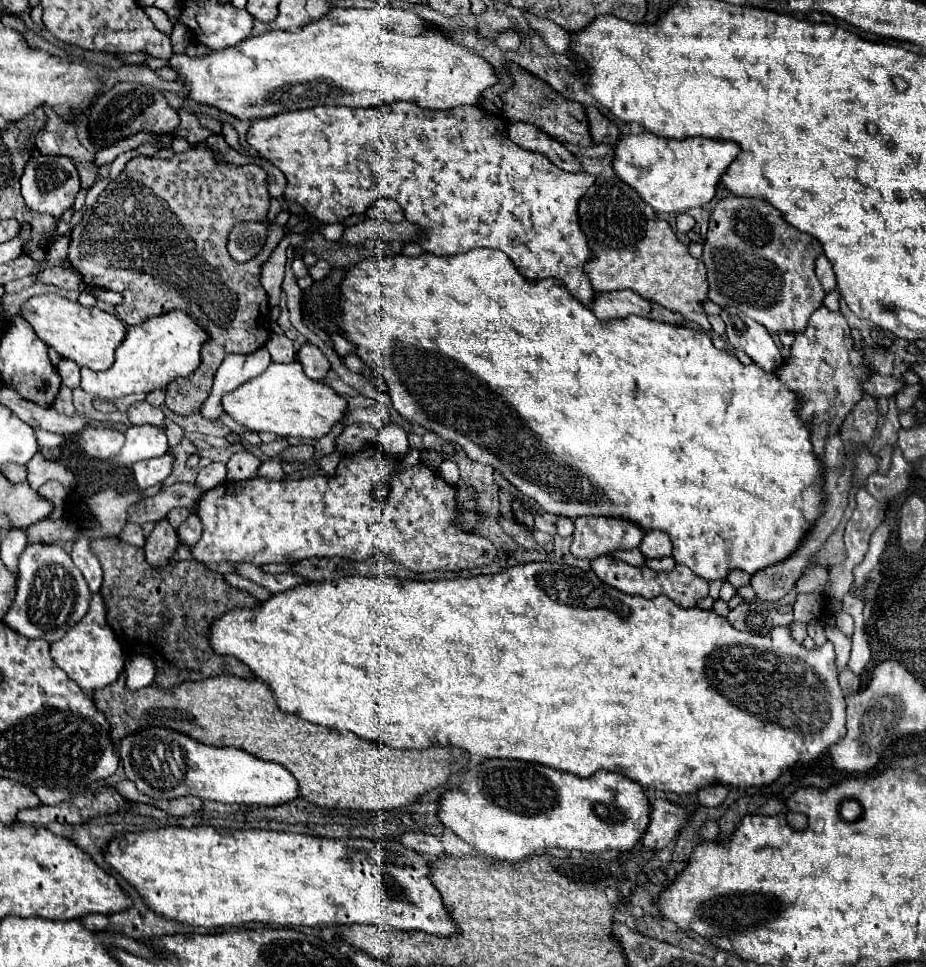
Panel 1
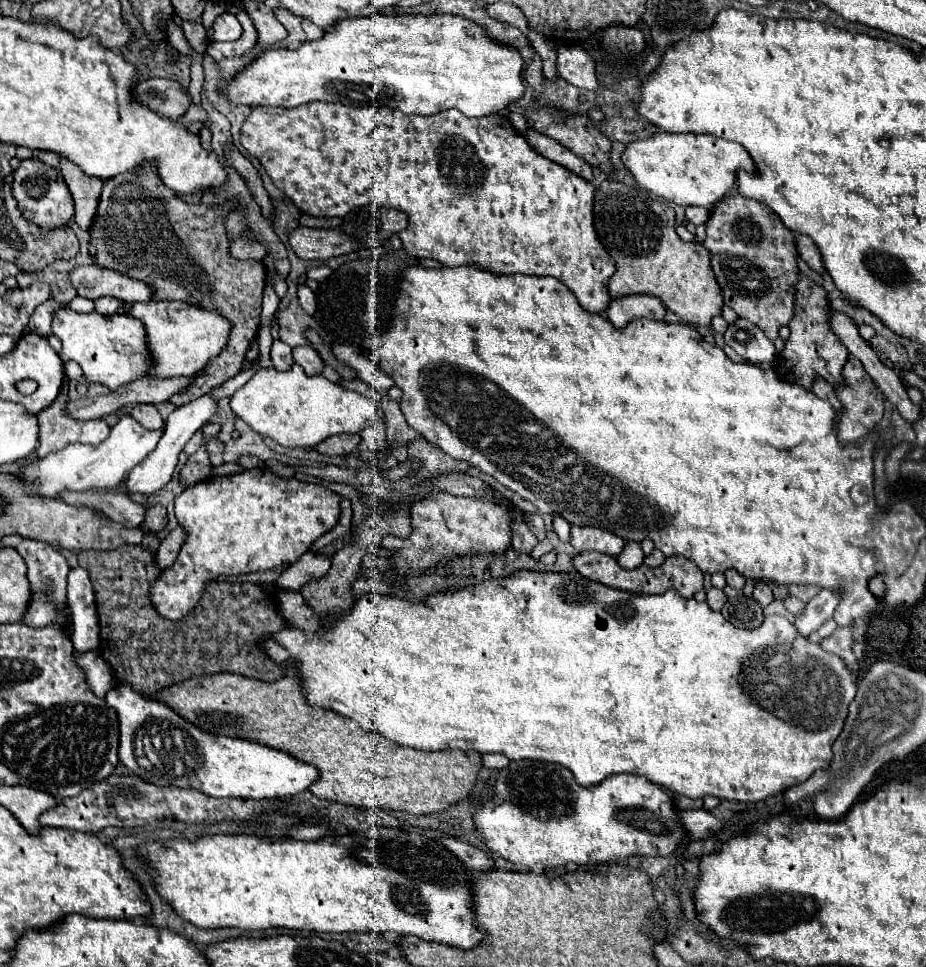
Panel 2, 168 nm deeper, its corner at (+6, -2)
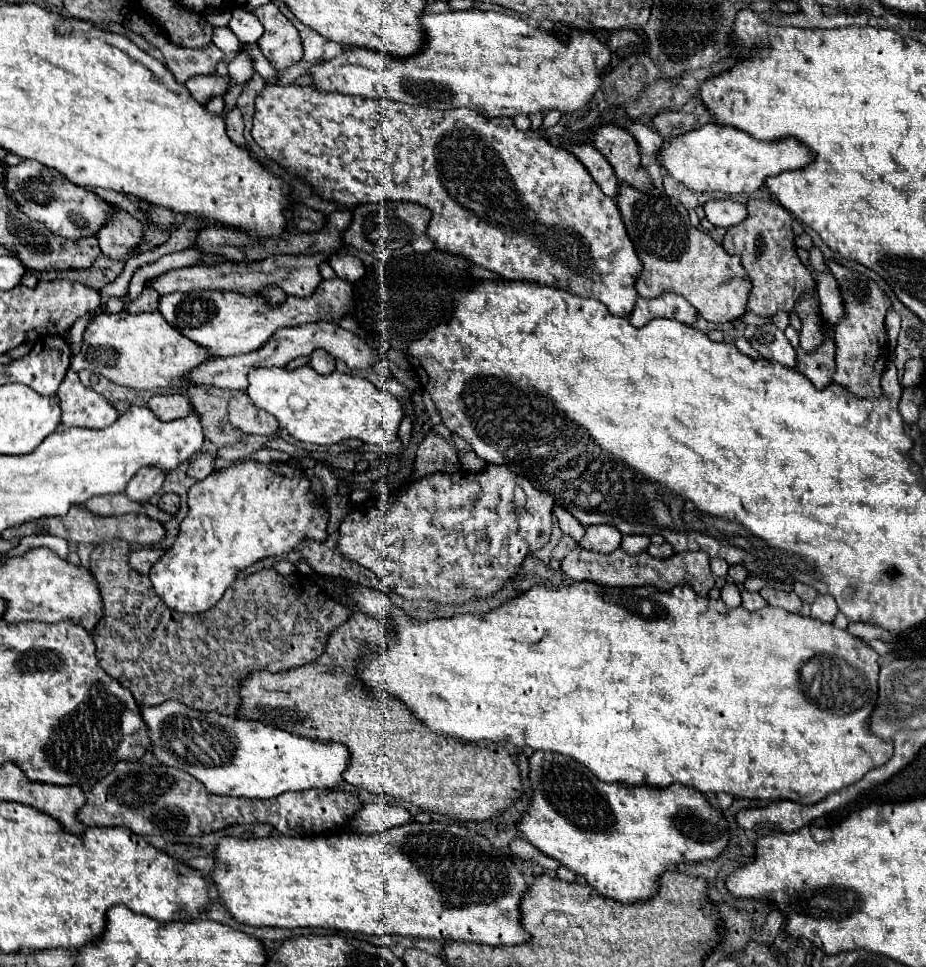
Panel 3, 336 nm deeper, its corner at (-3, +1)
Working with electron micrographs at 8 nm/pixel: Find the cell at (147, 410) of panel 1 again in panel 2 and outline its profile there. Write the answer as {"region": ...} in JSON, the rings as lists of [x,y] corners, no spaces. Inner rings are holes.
{"region":[[[134,405],[130,415],[146,429],[160,429],[164,425],[164,419],[154,405]]]}

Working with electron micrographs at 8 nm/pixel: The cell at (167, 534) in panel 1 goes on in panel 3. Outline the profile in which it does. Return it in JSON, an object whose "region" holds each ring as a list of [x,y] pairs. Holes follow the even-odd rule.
{"region":[[[163,494],[161,498],[159,498],[159,510],[163,510],[163,512],[167,512],[167,514],[177,514],[177,510],[179,510],[179,496],[177,494]]]}

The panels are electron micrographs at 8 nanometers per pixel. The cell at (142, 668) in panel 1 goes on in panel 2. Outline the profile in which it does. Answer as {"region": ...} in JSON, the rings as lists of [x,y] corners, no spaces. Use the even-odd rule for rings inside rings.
{"region":[[[128,687],[110,689],[106,701],[116,709],[120,719],[120,761],[154,785],[192,787],[215,798],[282,799],[298,795],[318,781],[314,765],[298,761],[286,751],[248,739],[204,733],[190,721],[184,721],[172,707],[146,699]]]}

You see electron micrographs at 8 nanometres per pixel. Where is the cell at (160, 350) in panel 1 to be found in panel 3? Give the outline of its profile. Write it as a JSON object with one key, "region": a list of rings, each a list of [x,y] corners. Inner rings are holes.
{"region":[[[333,278],[323,280],[313,296],[299,298],[287,296],[285,304],[279,308],[269,308],[261,296],[245,296],[239,292],[221,290],[193,290],[193,292],[173,292],[161,296],[159,312],[163,318],[177,328],[185,338],[209,352],[209,358],[225,358],[233,354],[253,352],[265,340],[273,336],[275,330],[285,326],[299,326],[317,320],[337,320],[353,310],[353,286],[345,280]]]}

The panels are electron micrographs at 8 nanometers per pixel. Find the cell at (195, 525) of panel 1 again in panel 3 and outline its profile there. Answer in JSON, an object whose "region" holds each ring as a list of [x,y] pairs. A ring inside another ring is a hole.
{"region":[[[151,548],[151,550],[131,552],[129,564],[133,566],[133,570],[137,570],[137,572],[141,572],[141,574],[149,574],[149,570],[153,568],[153,564],[155,564],[165,552],[167,552],[167,550],[163,550],[163,548]]]}

